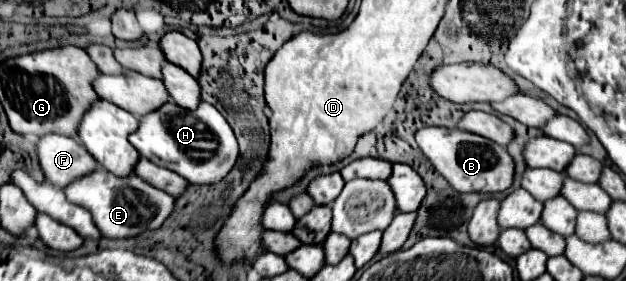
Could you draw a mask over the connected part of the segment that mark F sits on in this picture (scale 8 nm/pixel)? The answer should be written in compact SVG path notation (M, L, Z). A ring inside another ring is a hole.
M62 135L42 137L38 143L38 159L46 179L60 189L94 173L98 165L82 143Z

